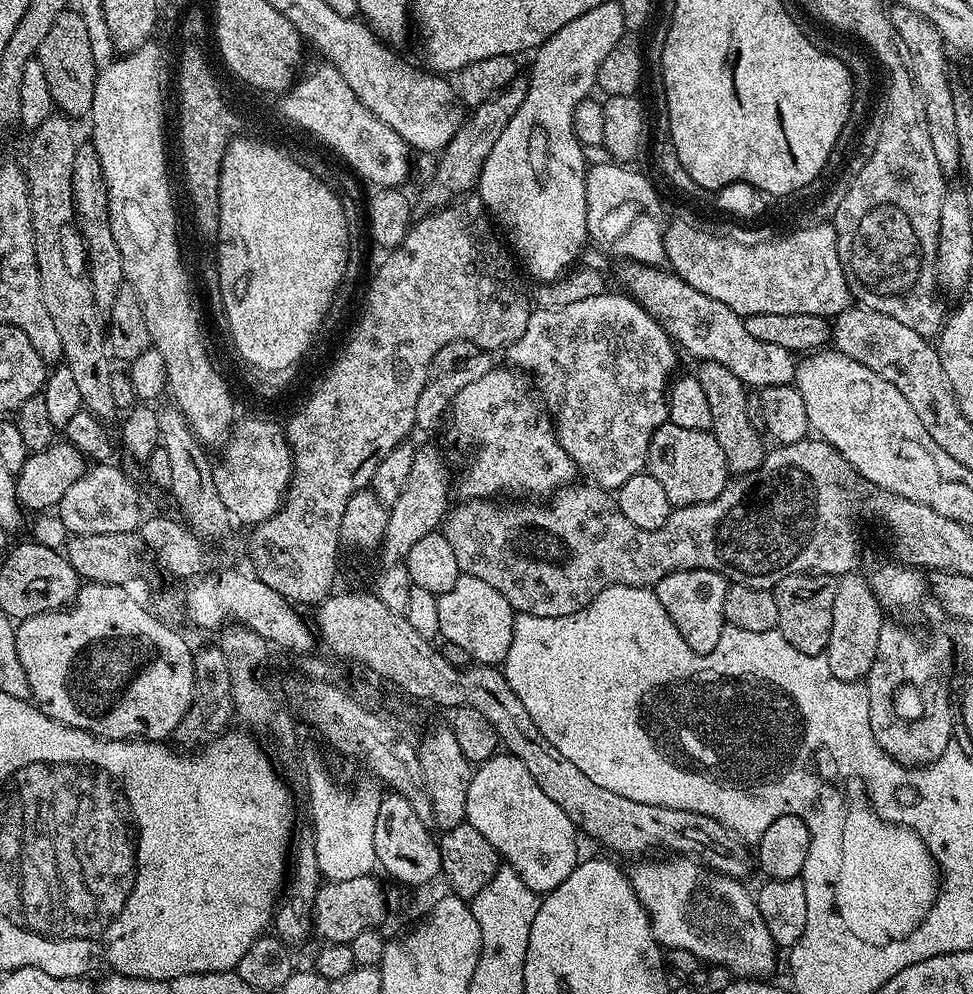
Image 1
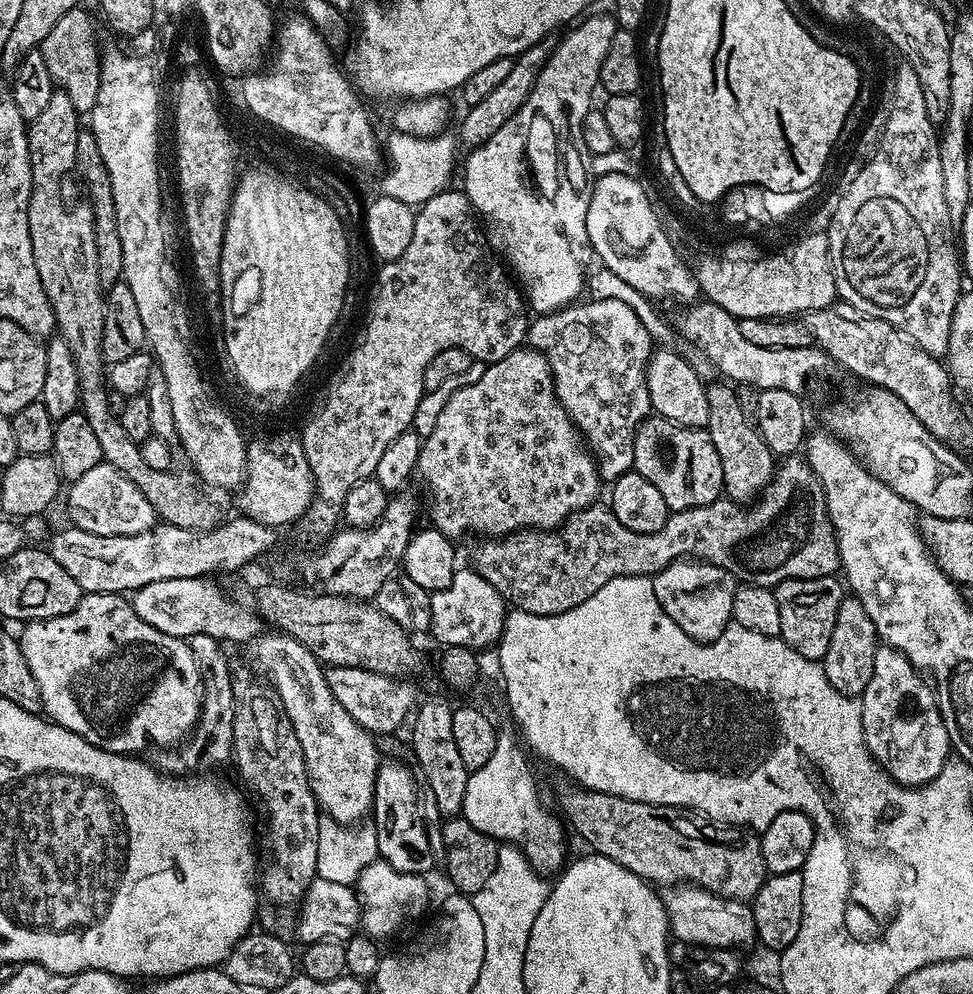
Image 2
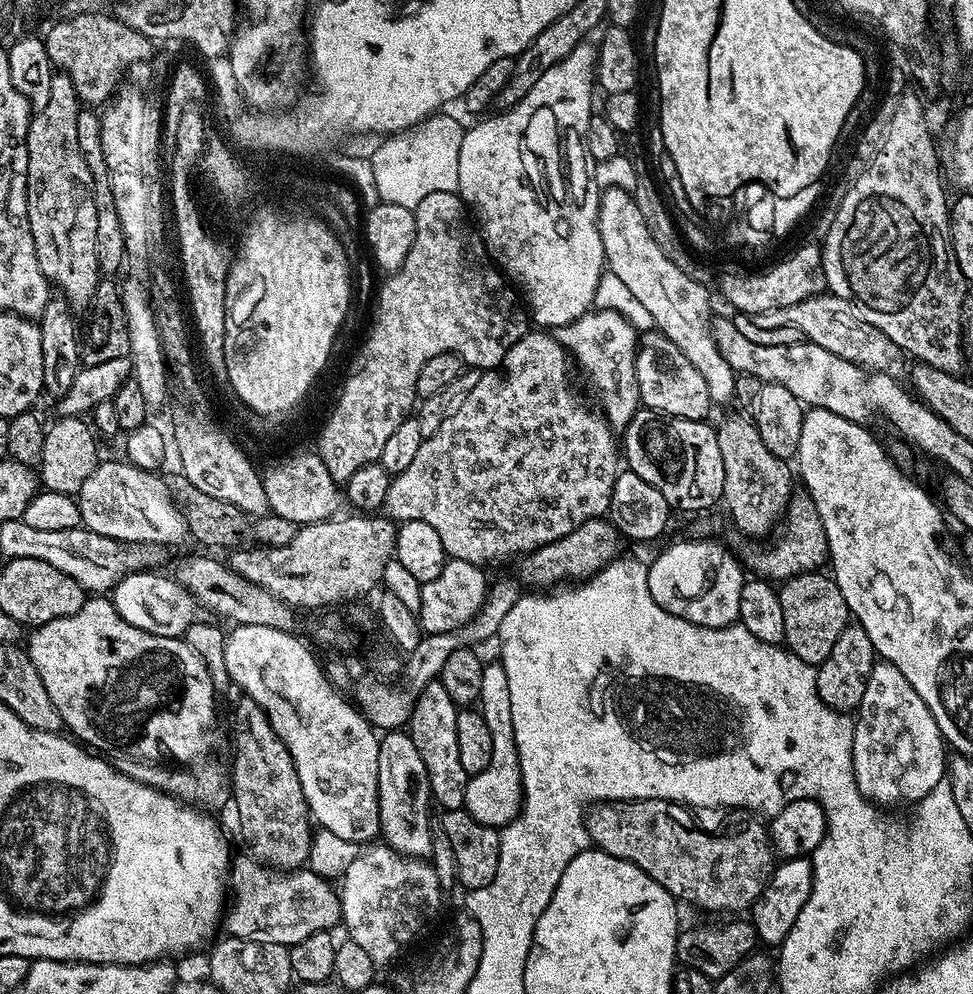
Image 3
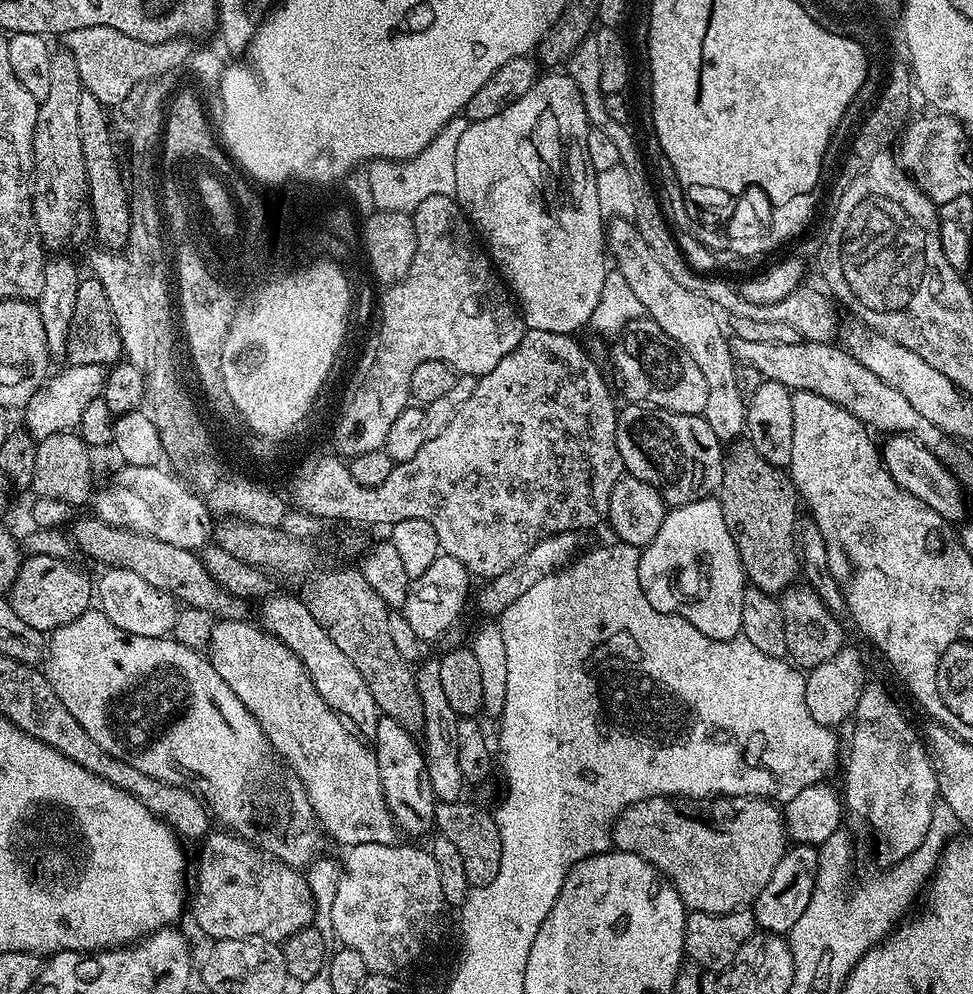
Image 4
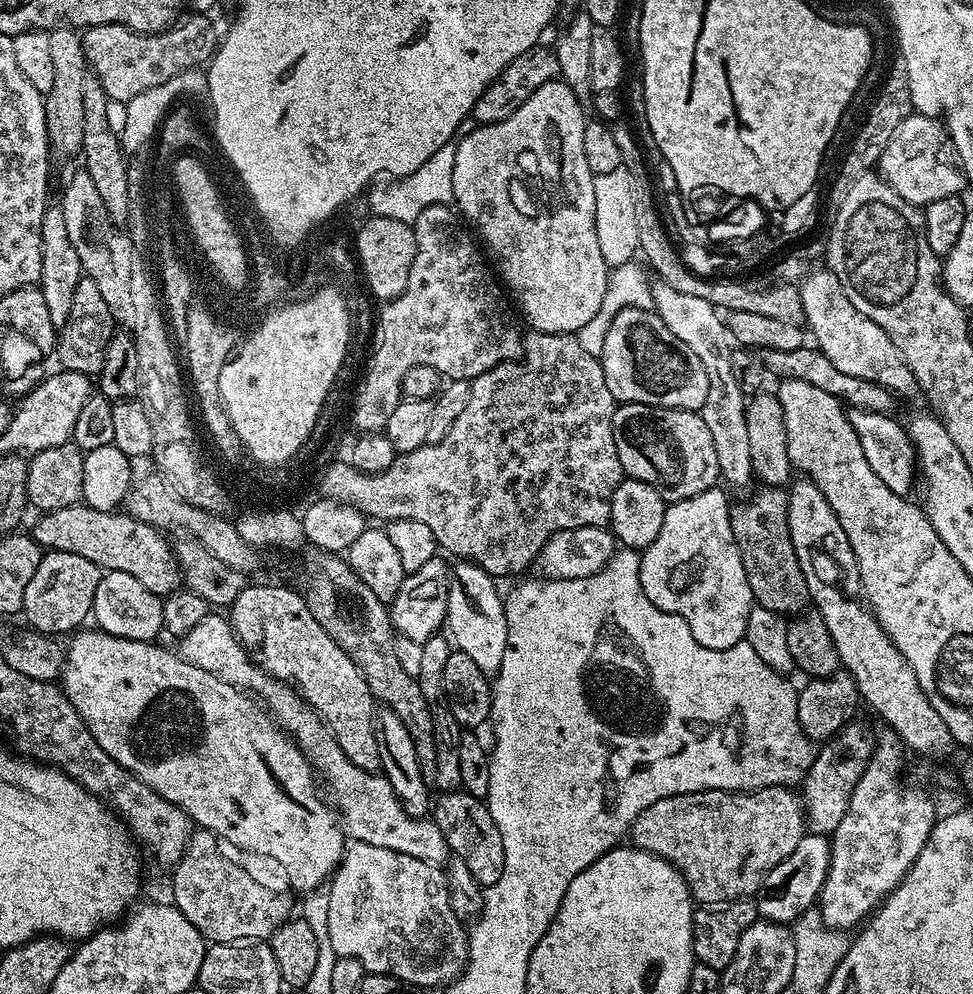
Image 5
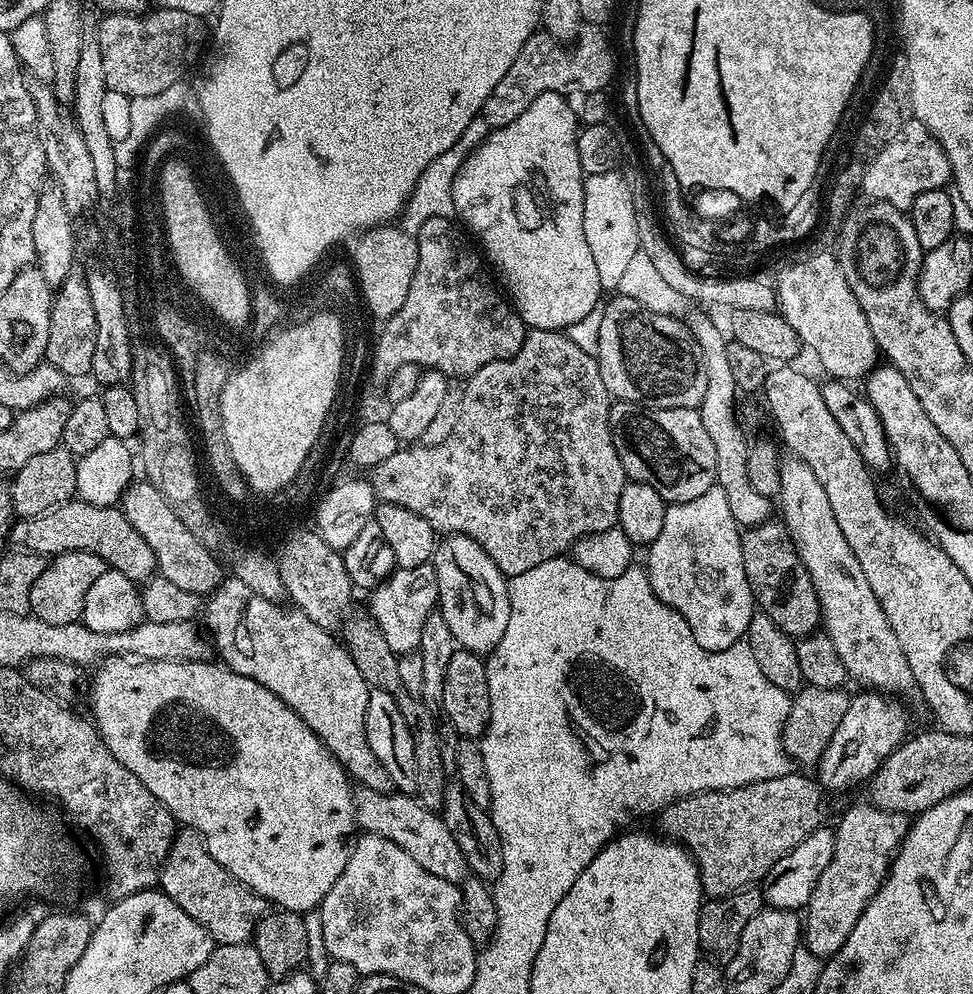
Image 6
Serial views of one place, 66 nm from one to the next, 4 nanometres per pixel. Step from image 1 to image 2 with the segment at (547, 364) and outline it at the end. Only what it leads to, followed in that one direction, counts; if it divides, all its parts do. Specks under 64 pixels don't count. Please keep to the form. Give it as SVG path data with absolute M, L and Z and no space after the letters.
M589 299L588 304L580 303L573 302L558 312L537 315L529 323L526 340L548 359L558 402L595 456L601 481L611 482L633 471L636 431L652 412L650 390L646 390L646 370L652 359L654 343L634 308L626 302Z

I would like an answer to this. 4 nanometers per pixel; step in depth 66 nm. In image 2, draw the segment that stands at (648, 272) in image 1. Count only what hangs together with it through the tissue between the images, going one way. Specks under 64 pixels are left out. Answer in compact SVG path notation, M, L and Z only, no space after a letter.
M701 299L693 303L692 308L678 323L681 337L688 339L706 354L713 369L721 372L728 382L749 384L757 390L790 390L790 394L800 396L808 388L811 380L824 376L834 368L832 360L819 346L811 348L771 348L758 346L748 341L740 329L740 321L732 316L722 306Z

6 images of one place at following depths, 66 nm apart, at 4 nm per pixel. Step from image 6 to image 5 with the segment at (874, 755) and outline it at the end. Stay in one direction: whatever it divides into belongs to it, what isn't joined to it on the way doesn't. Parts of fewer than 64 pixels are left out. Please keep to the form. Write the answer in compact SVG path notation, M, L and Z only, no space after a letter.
M849 722L843 729L827 742L819 745L814 762L802 781L803 799L806 801L806 828L817 836L831 837L838 830L838 822L848 809L850 794L854 794L854 786L858 786L858 778L862 778L868 761L872 759L874 739L868 728L857 722Z

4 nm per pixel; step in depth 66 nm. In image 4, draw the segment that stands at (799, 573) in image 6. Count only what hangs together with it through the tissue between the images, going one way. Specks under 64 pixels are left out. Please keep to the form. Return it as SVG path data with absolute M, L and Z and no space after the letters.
M740 443L735 445L737 448L730 452L724 462L724 477L718 493L722 518L726 518L726 530L730 530L730 538L734 538L747 583L763 592L783 594L797 583L796 575L799 572L801 575L802 572L802 560L798 555L798 527L796 528L798 493L792 477L785 469L770 466L770 462L766 462L766 458L762 458L762 454L758 454L752 444Z

